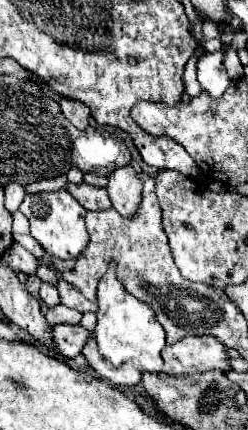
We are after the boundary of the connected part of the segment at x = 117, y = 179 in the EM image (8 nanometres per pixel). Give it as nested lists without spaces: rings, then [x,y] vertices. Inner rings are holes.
[[[123,166],[111,172],[107,182],[107,192],[113,208],[123,216],[131,216],[141,202],[141,180],[135,168]]]

